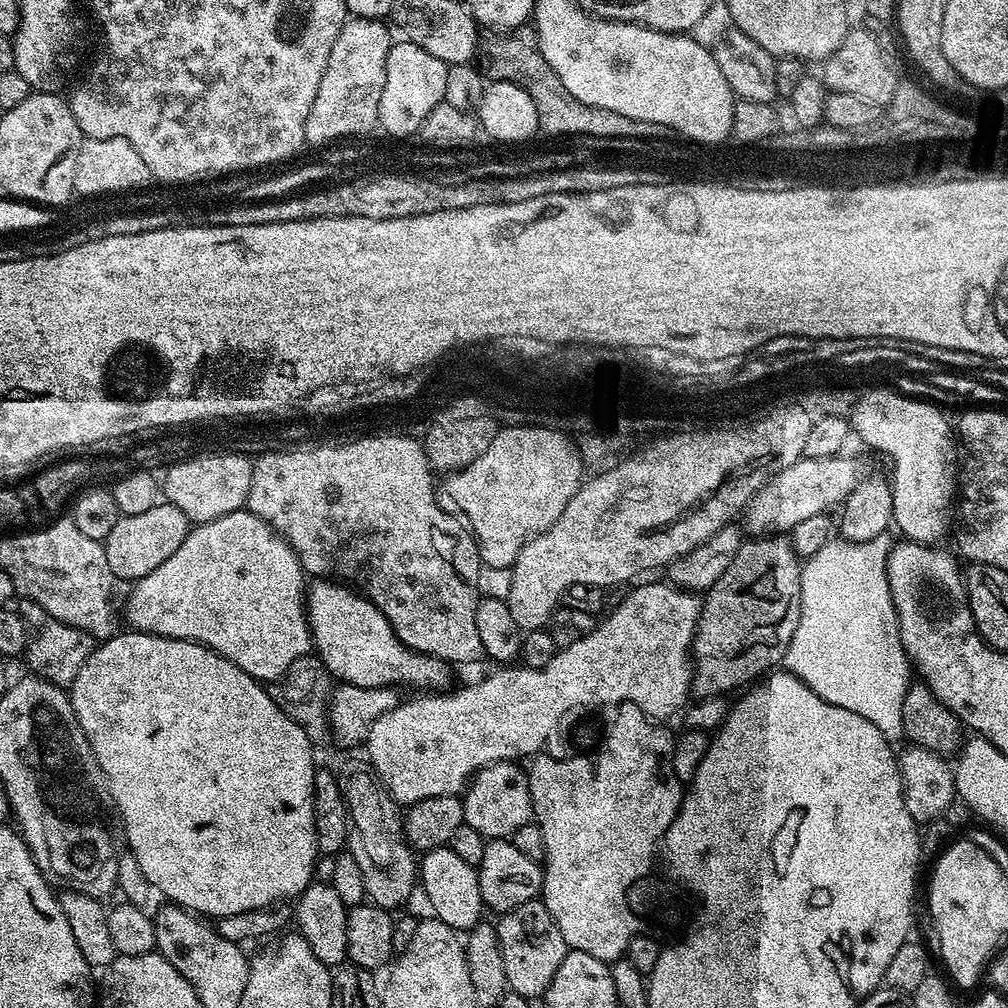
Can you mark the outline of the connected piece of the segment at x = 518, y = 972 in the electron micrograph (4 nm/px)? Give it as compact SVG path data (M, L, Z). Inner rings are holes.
M534 899L503 913L495 921L498 942L502 950L502 966L506 966L506 982L511 991L522 994L522 998L539 1001L550 986L562 958L570 951L562 938L562 930L550 918L550 910L539 900Z

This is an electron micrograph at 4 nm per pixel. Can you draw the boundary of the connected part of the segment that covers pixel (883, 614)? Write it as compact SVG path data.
M887 535L874 538L870 542L850 542L833 538L818 550L818 554L807 557L803 561L800 570L800 617L798 618L798 626L794 630L794 638L790 638L790 646L786 650L782 664L787 671L795 674L802 682L806 682L806 686L810 686L810 690L814 690L814 694L818 694L818 698L822 698L834 706L842 706L842 710L854 710L854 714L862 714L862 718L866 718L866 722L874 722L874 726L878 726L878 730L882 730L882 734L889 742L897 742L896 740L903 741L905 739L902 702L910 687L910 679L908 680L910 661L900 644L900 633L896 630L896 612L892 608L892 599L888 589L886 575L886 553L890 548L890 540L888 539Z

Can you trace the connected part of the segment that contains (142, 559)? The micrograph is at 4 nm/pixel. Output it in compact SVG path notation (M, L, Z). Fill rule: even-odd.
M157 502L150 506L150 510L145 510L143 514L130 514L121 516L120 521L110 530L110 534L102 541L106 550L106 562L110 562L110 570L120 580L125 582L135 582L142 579L150 570L158 570L178 546L188 536L190 522L178 506L167 502Z

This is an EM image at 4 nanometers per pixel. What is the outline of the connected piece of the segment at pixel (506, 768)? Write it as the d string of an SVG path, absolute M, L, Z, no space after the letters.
M513 761L488 764L475 773L465 787L462 796L464 822L486 840L510 838L514 830L533 819L528 775L520 766Z

